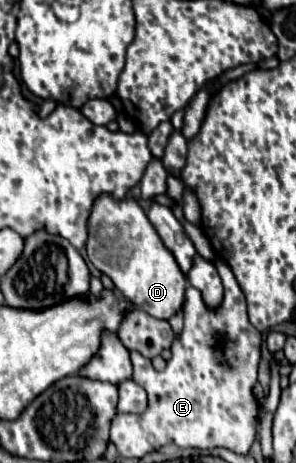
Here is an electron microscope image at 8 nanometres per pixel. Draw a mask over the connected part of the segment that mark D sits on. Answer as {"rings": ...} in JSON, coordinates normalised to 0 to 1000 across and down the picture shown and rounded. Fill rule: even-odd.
{"rings":[[[345,421],[318,438],[304,473],[297,559],[385,607],[392,624],[419,633],[453,663],[507,676],[514,685],[568,693],[588,676],[615,672],[635,603],[459,434],[392,434],[372,421]],[[378,495],[399,495],[392,512],[365,512],[378,508]]]}

